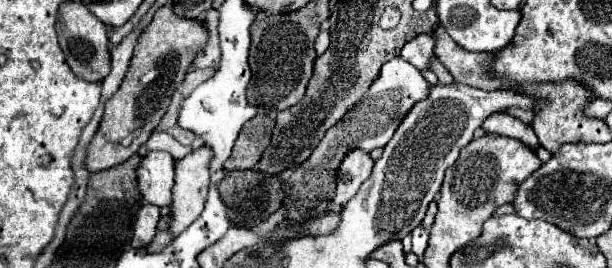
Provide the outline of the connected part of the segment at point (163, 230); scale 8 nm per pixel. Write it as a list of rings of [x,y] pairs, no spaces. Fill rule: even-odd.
[[[164,214],[162,218],[160,218],[160,224],[158,224],[158,232],[156,232],[156,236],[154,236],[154,240],[148,244],[148,252],[160,252],[160,250],[164,250],[164,246],[168,246],[172,240],[174,240],[174,236],[170,234],[170,220],[172,220],[172,216],[170,214]]]

